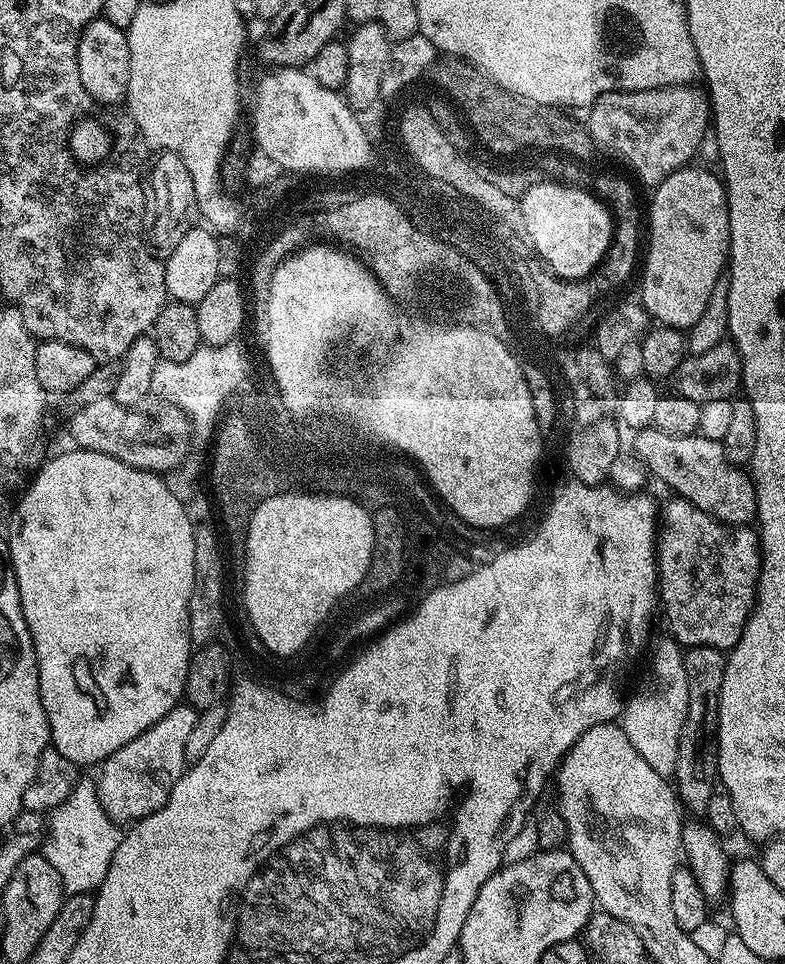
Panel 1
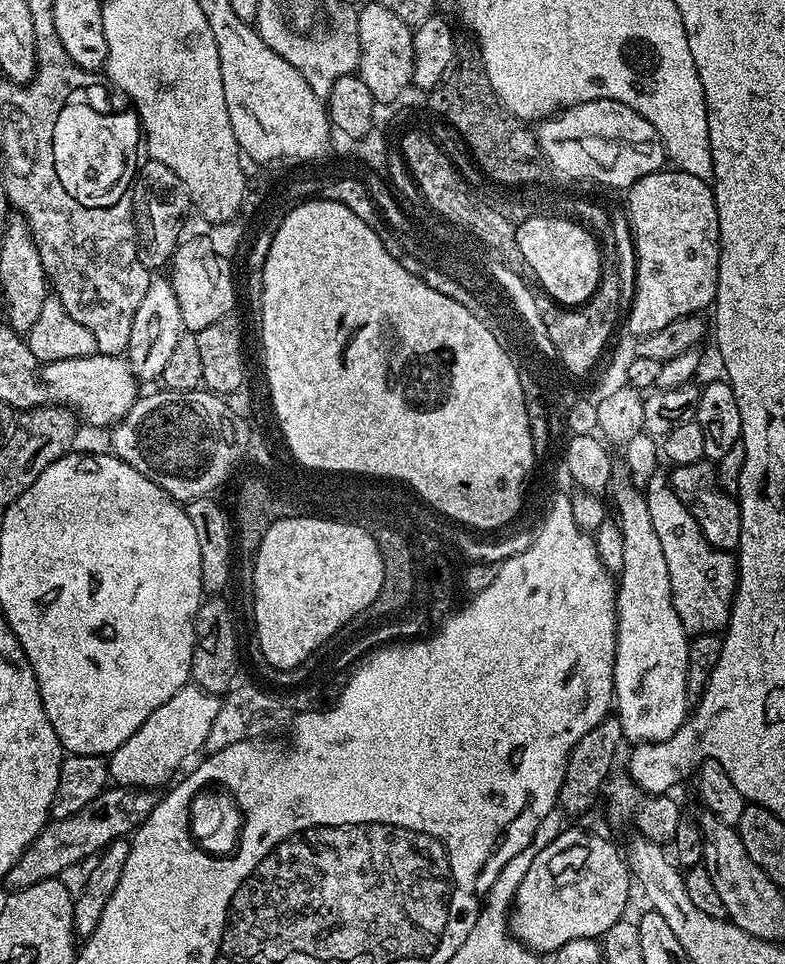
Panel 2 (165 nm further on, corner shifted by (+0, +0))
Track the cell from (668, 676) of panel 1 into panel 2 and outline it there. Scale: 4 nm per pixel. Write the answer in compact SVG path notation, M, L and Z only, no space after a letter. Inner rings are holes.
M615 471L610 483L610 493L616 506L616 519L622 532L623 543L623 566L618 573L616 585L616 661L614 662L614 674L612 675L612 690L614 693L614 712L620 718L620 725L624 731L624 740L636 744L649 744L650 742L662 742L671 736L684 725L690 715L690 701L688 699L688 641L689 633L685 632L682 626L682 618L678 618L678 610L674 610L674 598L670 590L670 570L666 565L666 558L663 557L662 546L658 534L655 533L654 522L651 521L649 507L644 498L643 491L636 487L627 473Z

